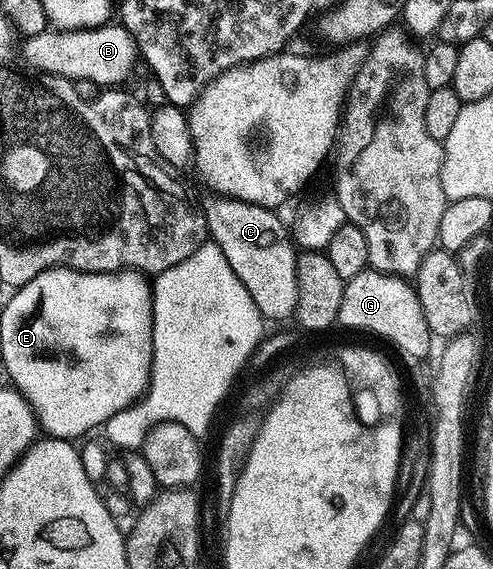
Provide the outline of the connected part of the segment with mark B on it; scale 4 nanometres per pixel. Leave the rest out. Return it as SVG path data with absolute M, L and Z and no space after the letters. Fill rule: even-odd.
M107 22L86 30L47 29L27 37L22 54L30 60L38 60L40 69L52 76L64 76L75 82L94 82L100 88L124 84L138 66L139 48L130 31L118 22Z

